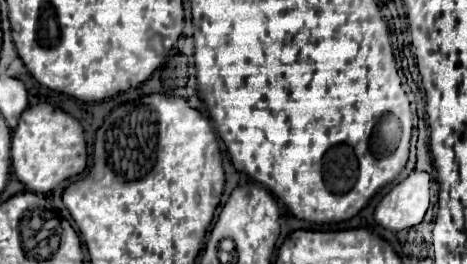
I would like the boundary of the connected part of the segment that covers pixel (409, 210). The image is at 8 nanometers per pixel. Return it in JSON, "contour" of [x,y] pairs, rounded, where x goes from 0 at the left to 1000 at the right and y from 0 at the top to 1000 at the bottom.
{"contour":[[[882,644],[869,682],[848,697],[805,780],[801,833],[827,871],[857,879],[908,833],[921,780],[921,659]]]}

